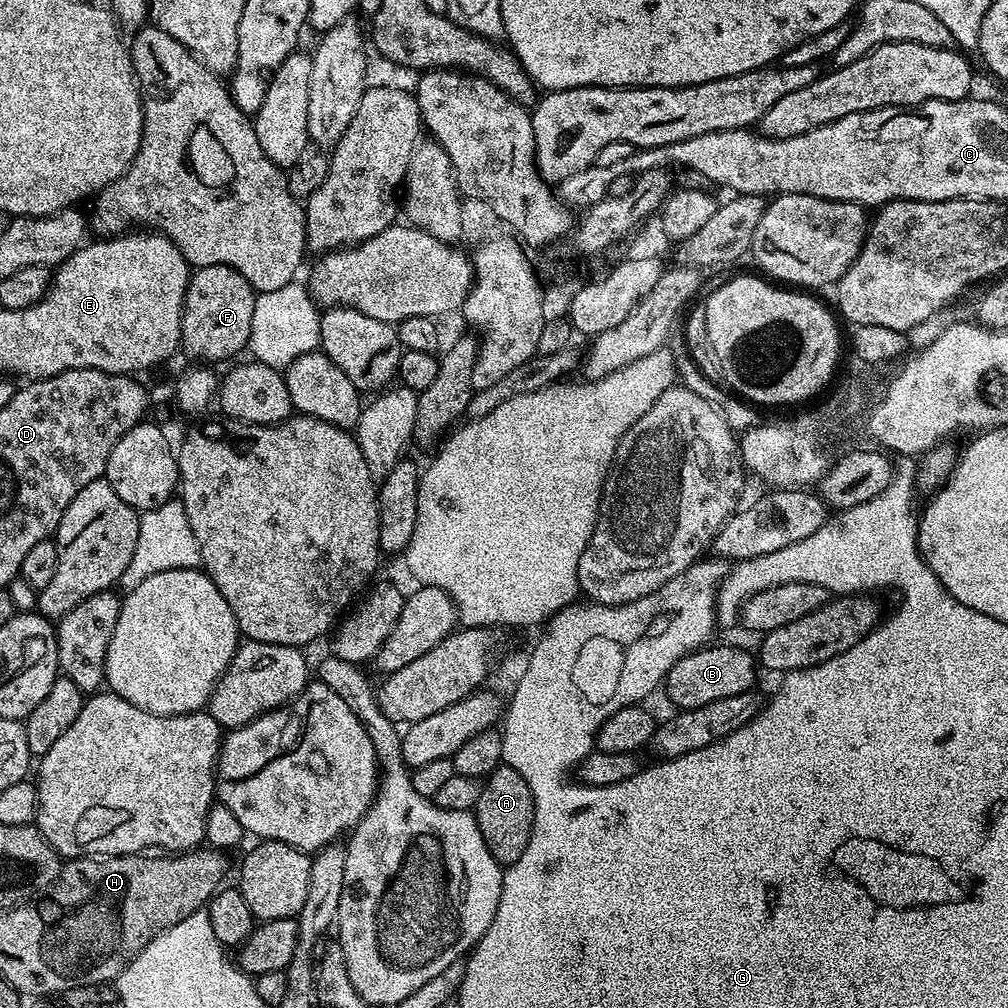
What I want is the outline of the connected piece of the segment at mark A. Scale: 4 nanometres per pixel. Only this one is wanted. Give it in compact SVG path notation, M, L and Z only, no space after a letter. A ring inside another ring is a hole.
M501 766L488 775L474 815L490 854L494 854L501 866L513 864L522 858L522 850L526 850L526 842L530 842L530 832L536 827L536 803L526 778L522 778L518 770Z

